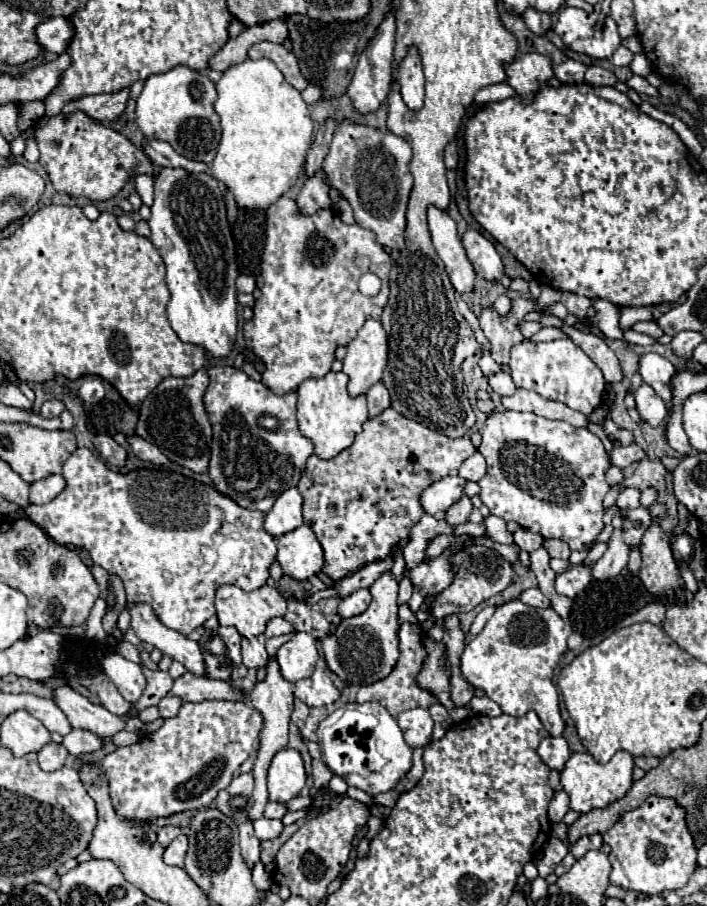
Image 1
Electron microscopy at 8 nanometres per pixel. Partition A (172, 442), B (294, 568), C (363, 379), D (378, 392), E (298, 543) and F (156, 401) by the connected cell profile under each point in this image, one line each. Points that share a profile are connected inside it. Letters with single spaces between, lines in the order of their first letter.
A F
B E
C
D

